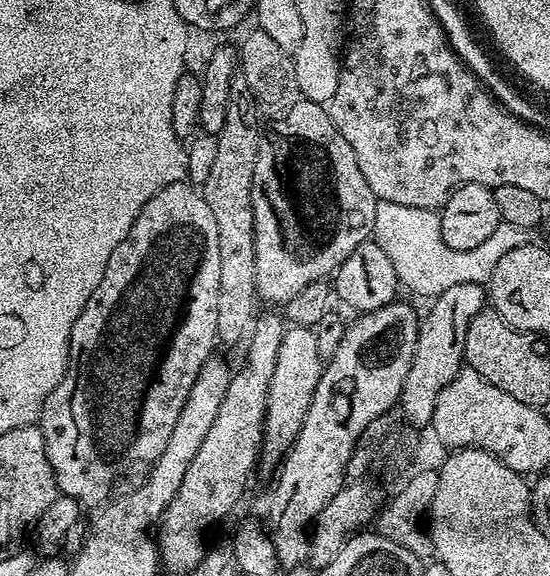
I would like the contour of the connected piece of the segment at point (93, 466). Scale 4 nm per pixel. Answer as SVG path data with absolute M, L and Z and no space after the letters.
M174 180L168 187L156 191L156 195L148 199L148 203L144 203L140 215L136 215L120 247L116 247L116 251L108 255L108 263L104 267L104 279L100 279L88 303L84 303L80 319L72 323L70 362L64 371L64 379L56 383L56 387L46 396L46 401L42 404L40 428L46 439L46 454L52 463L52 471L61 496L70 497L83 507L101 506L111 500L110 488L133 465L145 466L147 463L153 463L160 455L160 451L164 451L168 439L172 439L172 427L176 427L176 419L180 419L180 407L184 407L184 399L188 399L188 391L192 391L192 383L196 383L200 367L215 352L214 345L216 346L218 341L216 295L220 295L220 239L216 235L216 219L212 219L212 210L193 184Z

